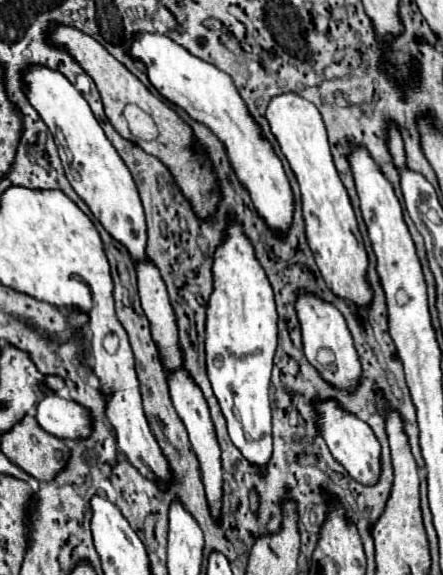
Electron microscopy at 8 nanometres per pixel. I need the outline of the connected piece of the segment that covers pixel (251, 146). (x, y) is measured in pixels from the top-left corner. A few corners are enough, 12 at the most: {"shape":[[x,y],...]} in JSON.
{"shape":[[135,35],[165,99],[219,137],[259,217],[285,237],[293,191],[227,73]]}

